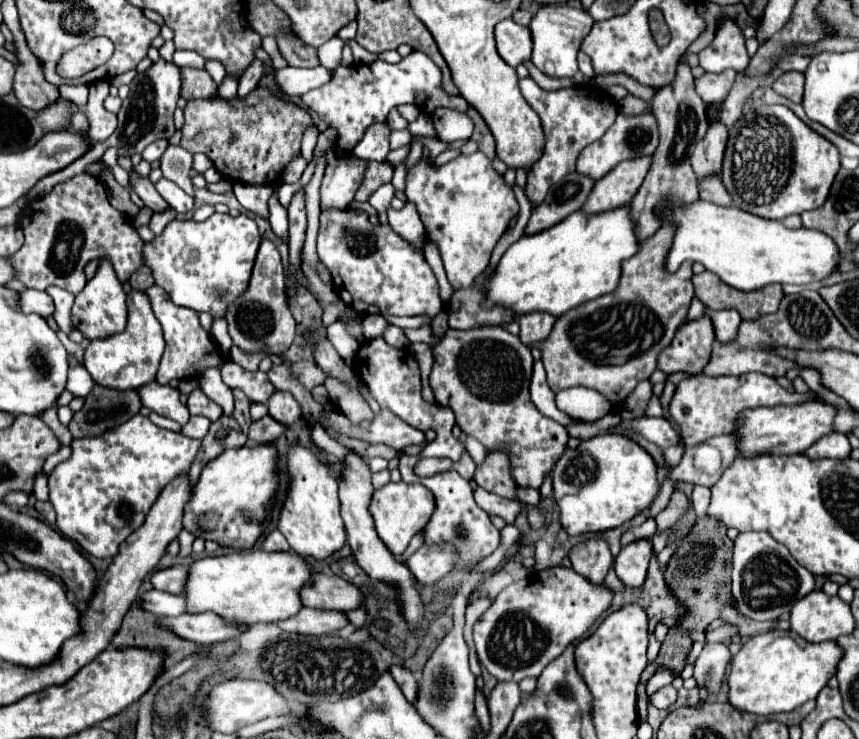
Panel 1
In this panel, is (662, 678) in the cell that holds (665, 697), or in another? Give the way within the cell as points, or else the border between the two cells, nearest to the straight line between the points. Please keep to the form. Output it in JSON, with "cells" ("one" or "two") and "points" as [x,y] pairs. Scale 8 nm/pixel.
{"cells":"two","points":[[650,702],[651,698],[658,691],[661,691],[663,688],[666,688],[668,685],[672,684]]}

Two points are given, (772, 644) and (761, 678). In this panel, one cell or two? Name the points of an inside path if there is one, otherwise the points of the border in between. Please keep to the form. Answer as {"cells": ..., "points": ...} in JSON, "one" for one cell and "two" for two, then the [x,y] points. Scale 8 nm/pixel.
{"cells":"one","points":[[772,661]]}

